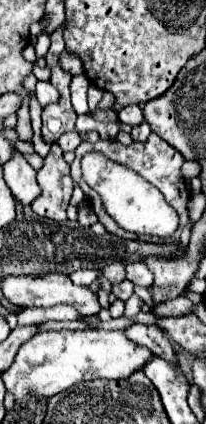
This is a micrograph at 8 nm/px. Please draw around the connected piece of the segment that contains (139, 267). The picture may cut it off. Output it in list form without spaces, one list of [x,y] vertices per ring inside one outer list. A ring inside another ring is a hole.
[[[143,261],[127,263],[127,279],[133,285],[141,285],[141,287],[151,287],[153,285],[153,273],[149,271],[149,267]]]

